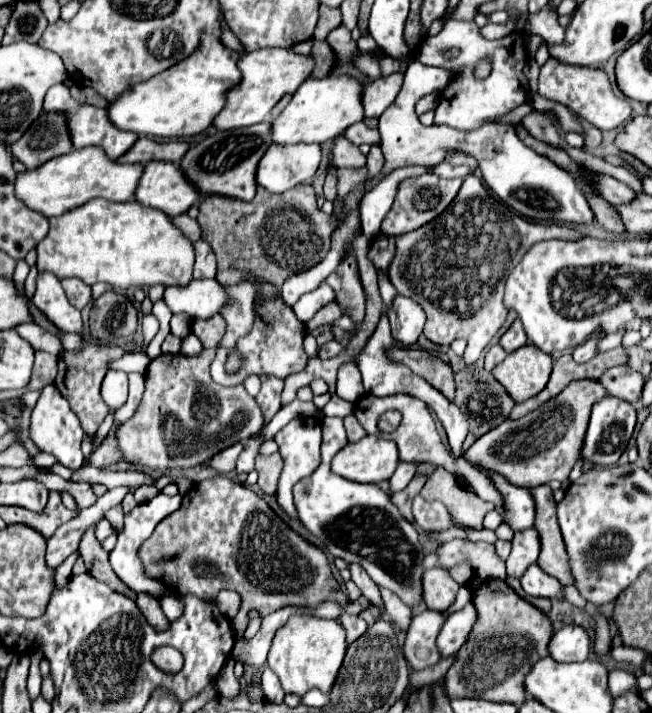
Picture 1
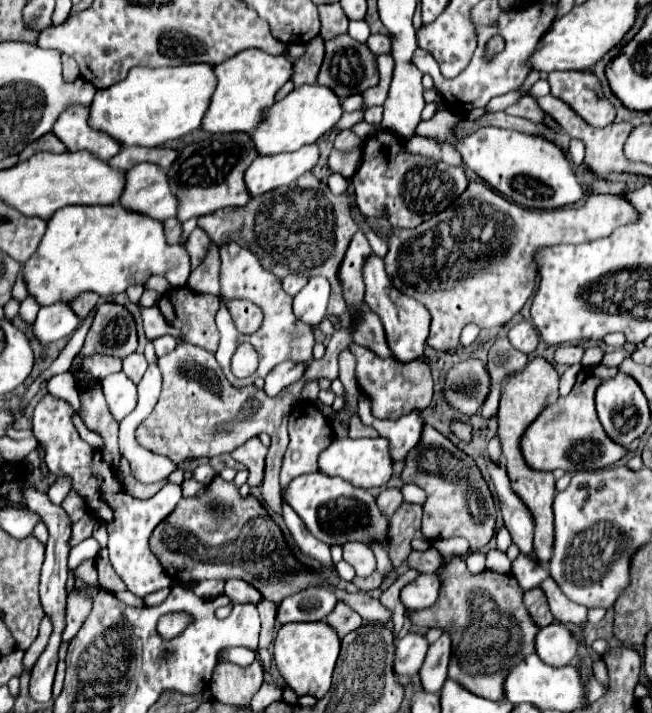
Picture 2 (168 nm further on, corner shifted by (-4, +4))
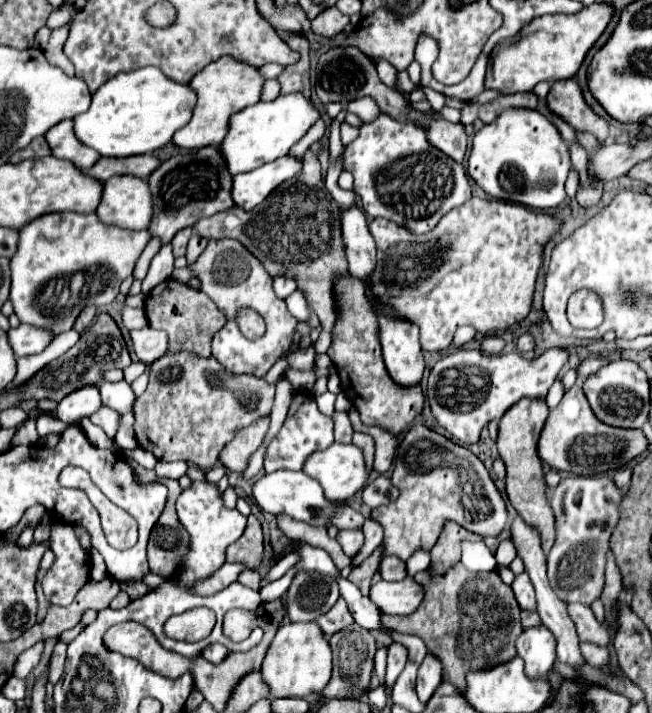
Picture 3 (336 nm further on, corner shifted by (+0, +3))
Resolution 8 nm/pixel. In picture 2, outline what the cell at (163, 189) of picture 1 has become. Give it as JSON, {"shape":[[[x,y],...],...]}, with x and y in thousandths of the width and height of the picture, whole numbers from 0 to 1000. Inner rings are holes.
{"shape":[[[212,230],[193,241],[193,261],[181,286],[199,297],[230,303],[236,309],[258,309],[270,303],[273,281],[261,275],[255,241],[236,230]]]}

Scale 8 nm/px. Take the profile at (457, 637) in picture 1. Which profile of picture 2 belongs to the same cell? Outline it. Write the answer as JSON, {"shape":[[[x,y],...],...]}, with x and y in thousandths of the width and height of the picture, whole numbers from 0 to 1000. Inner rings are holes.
{"shape":[[[678,889],[660,909],[644,937],[644,957],[653,971],[672,971],[687,951],[690,928],[690,892]]]}

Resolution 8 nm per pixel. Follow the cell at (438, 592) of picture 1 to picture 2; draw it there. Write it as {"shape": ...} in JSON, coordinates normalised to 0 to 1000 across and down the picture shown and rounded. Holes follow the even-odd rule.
{"shape":[[[644,805],[635,816],[613,827],[613,842],[626,856],[647,856],[666,847],[675,827],[675,811],[669,805]]]}

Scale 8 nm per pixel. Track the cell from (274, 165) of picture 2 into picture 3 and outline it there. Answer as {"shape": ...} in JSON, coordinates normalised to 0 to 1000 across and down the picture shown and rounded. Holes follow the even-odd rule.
{"shape":[[[439,217],[380,243],[365,243],[359,245],[356,257],[356,279],[371,293],[383,296],[396,285],[402,285],[414,273],[414,268],[420,268],[429,257],[442,254],[445,248],[454,248],[460,240],[463,223]]]}

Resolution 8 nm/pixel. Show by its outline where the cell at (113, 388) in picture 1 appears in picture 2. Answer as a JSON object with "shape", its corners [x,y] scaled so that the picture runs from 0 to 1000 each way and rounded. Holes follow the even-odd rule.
{"shape":[[[190,522],[172,525],[160,530],[153,539],[163,555],[169,581],[175,583],[178,592],[187,592],[187,586],[193,586],[209,572],[209,564],[212,564],[209,539]]]}

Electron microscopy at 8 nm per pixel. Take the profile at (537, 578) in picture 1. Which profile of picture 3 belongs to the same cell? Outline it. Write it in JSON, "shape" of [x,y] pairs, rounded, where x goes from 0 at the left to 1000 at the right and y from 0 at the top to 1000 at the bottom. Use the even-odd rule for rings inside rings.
{"shape":[[[868,846],[868,854],[874,860],[874,868],[883,877],[883,888],[890,893],[890,899],[902,899],[902,902],[914,902],[914,905],[933,902],[936,888],[923,874],[914,871],[905,851],[899,851],[893,846]]]}

